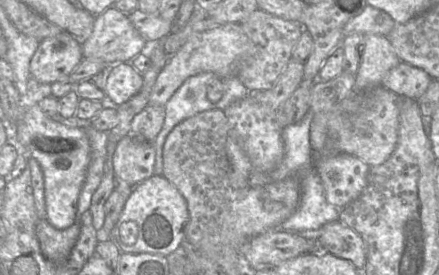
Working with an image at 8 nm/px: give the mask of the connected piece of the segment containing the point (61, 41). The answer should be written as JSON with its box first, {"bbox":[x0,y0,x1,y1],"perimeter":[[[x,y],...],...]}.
{"bbox":[30,31,83,85],"perimeter":[[[66,31],[39,43],[30,62],[31,78],[43,85],[51,85],[68,77],[83,59],[81,40]]]}

